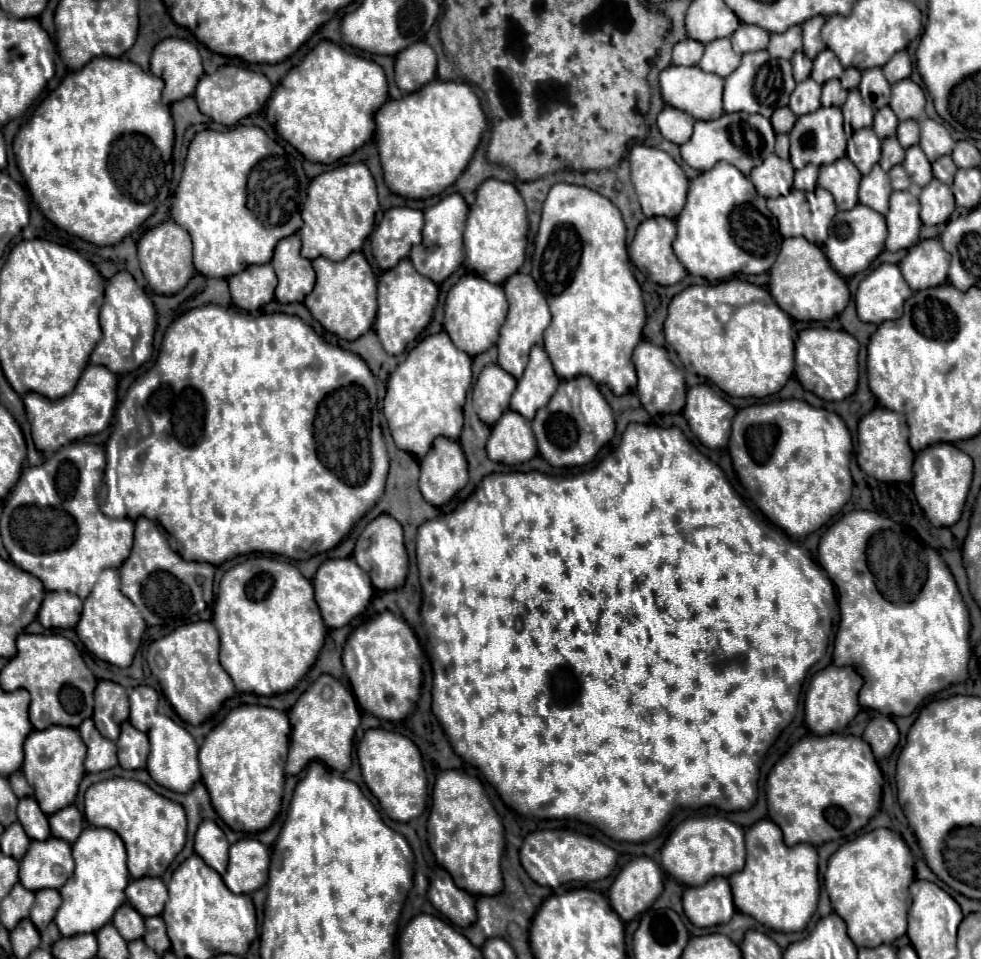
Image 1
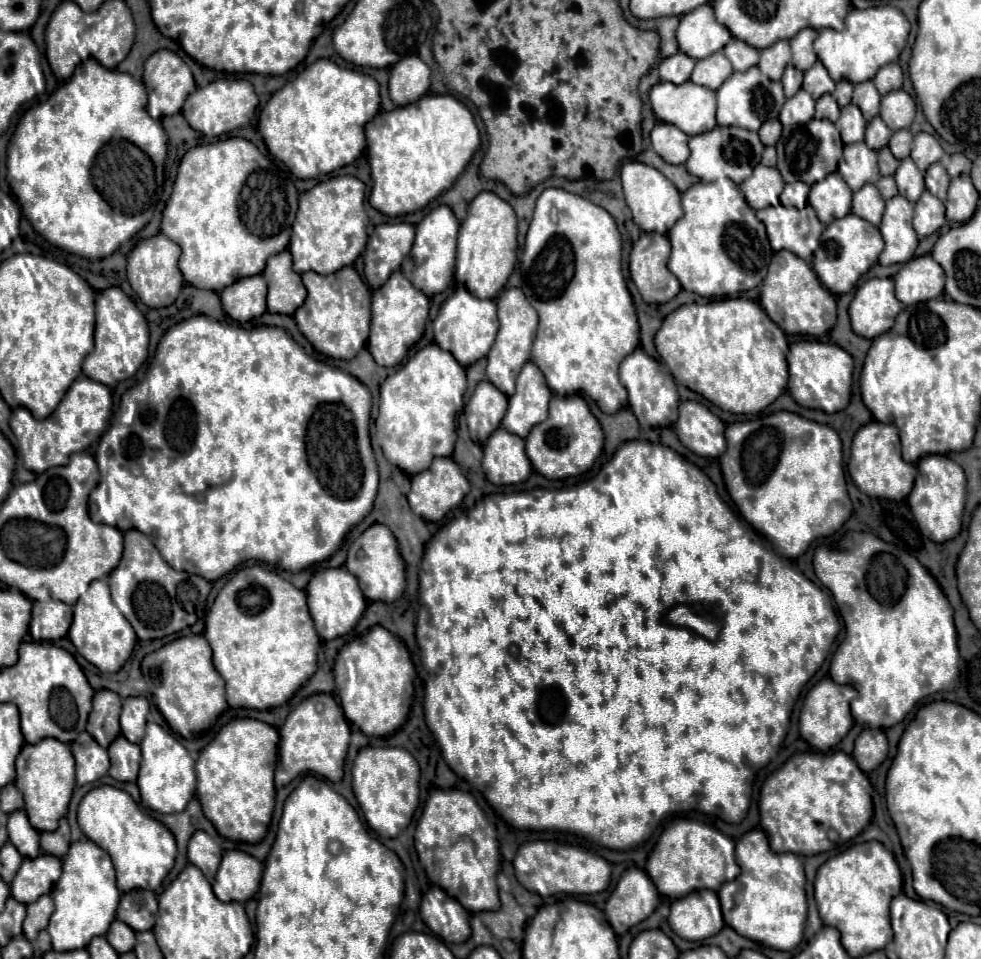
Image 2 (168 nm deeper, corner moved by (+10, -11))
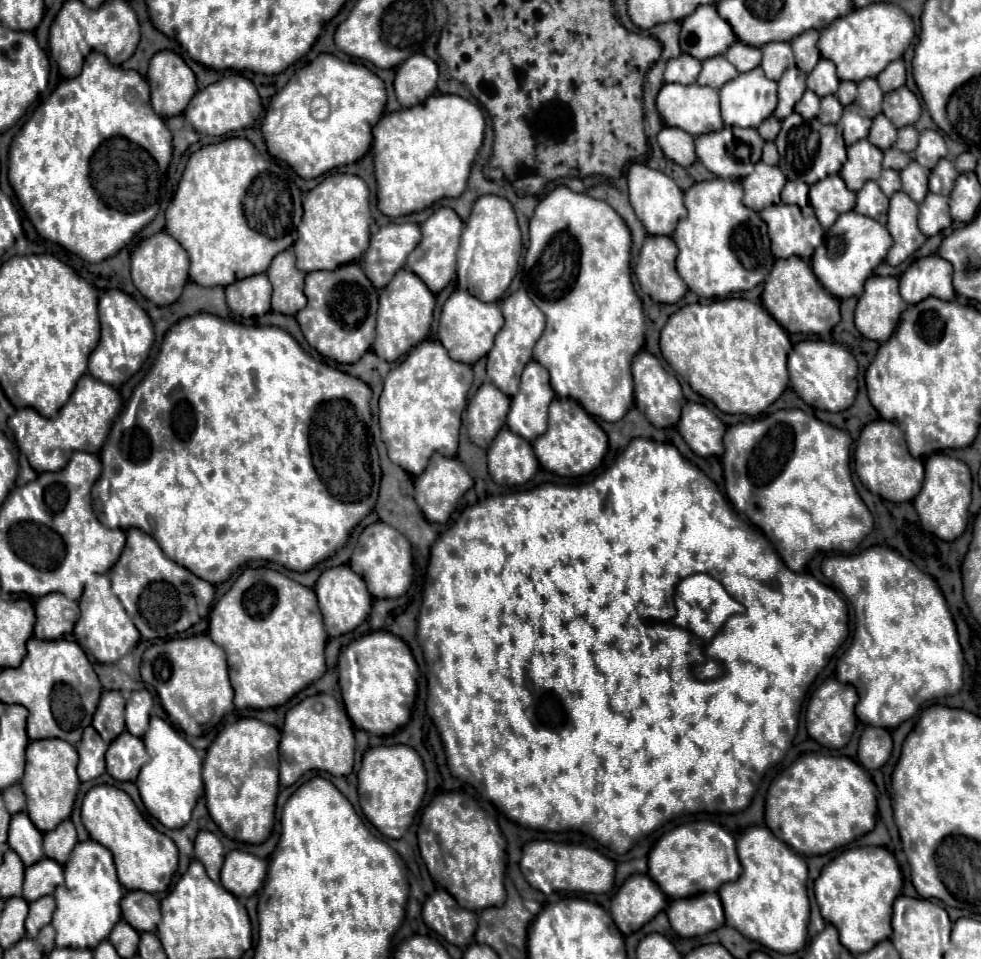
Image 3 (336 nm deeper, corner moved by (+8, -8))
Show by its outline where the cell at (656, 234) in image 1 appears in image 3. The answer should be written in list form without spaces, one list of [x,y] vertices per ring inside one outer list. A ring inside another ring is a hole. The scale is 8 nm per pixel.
[[[647,235],[639,251],[635,275],[641,291],[655,303],[675,303],[687,291],[685,281],[681,281],[675,269],[675,257],[677,245],[671,237]]]

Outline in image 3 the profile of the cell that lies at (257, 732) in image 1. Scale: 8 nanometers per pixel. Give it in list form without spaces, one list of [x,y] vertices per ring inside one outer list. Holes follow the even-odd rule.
[[[239,719],[225,725],[207,749],[203,761],[207,809],[217,827],[235,841],[263,843],[273,829],[275,799],[279,791],[280,738],[280,731],[273,725],[259,719]]]

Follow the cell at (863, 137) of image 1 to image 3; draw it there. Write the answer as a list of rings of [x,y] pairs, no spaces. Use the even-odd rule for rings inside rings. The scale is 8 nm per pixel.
[[[867,139],[857,141],[847,147],[847,163],[839,171],[839,175],[851,191],[859,191],[865,181],[877,179],[881,175],[881,159],[881,149],[871,145]]]

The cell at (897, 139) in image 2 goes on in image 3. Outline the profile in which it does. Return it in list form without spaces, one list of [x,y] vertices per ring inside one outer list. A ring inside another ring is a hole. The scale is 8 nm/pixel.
[[[907,125],[905,129],[899,129],[899,137],[895,141],[895,147],[905,153],[913,153],[917,147],[917,137],[919,137],[919,133],[915,131],[915,127]]]

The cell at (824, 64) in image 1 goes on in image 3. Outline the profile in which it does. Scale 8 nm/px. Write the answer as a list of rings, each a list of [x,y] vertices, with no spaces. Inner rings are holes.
[[[821,59],[817,63],[817,69],[813,69],[813,73],[807,75],[807,89],[817,93],[819,97],[825,97],[837,91],[837,81],[839,79],[835,73],[835,65],[829,59]]]

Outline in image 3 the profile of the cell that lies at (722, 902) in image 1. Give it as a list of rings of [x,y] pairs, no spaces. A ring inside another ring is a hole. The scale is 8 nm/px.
[[[701,893],[697,897],[675,899],[665,913],[671,921],[673,931],[681,937],[705,935],[725,923],[717,893]]]

